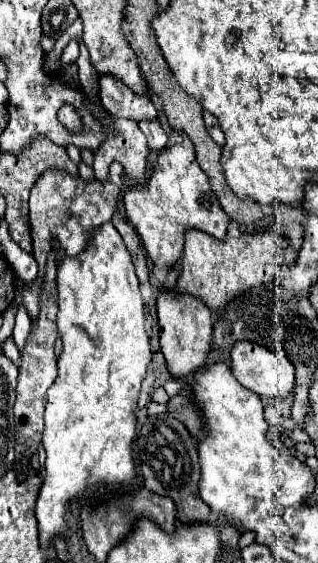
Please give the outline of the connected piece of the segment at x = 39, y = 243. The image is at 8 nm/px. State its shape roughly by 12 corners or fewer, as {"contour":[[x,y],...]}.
{"contour":[[122,166],[106,184],[48,170],[30,192],[38,276],[22,304],[38,320],[46,256],[56,238],[78,256],[110,222]]}

